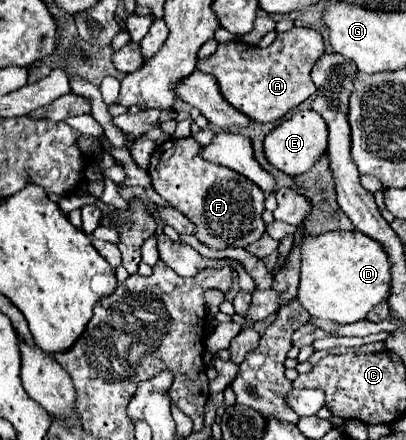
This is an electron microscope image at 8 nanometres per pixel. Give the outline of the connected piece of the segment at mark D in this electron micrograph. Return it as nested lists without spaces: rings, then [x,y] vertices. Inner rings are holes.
[[[327,232],[303,236],[297,300],[315,318],[351,324],[365,320],[367,312],[389,296],[389,260],[379,242],[353,232]]]

